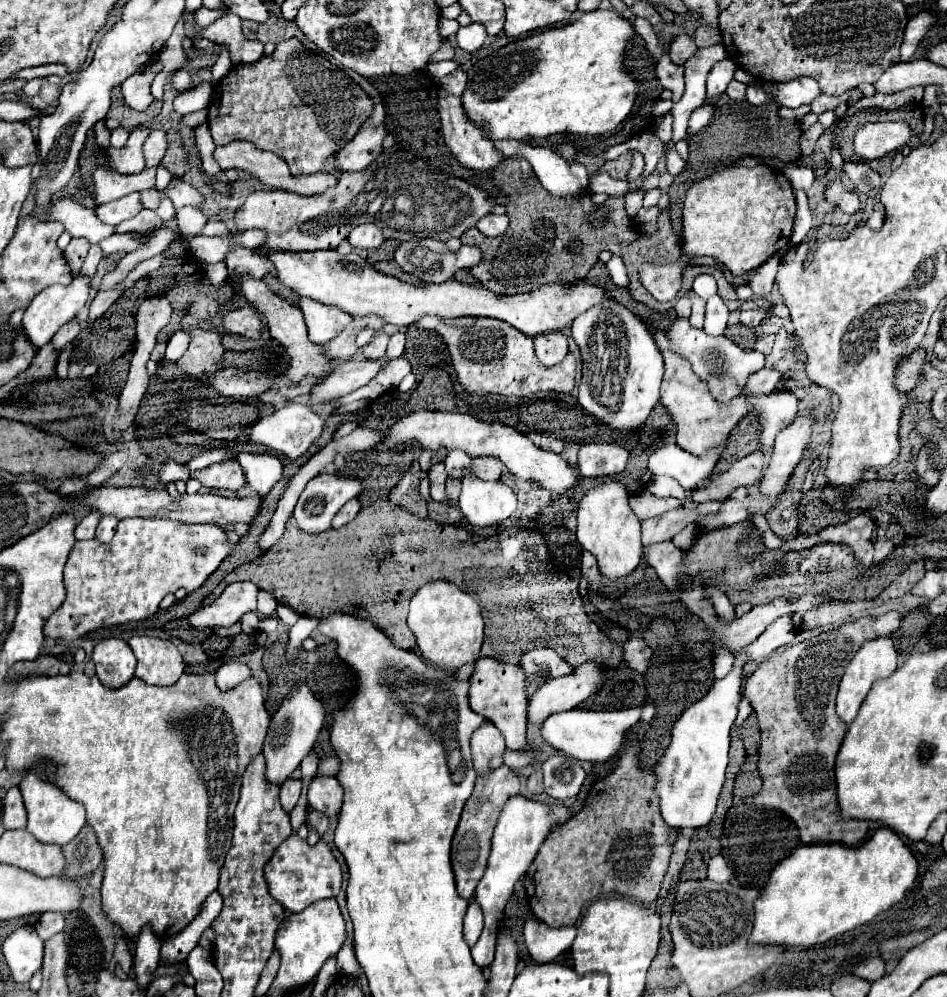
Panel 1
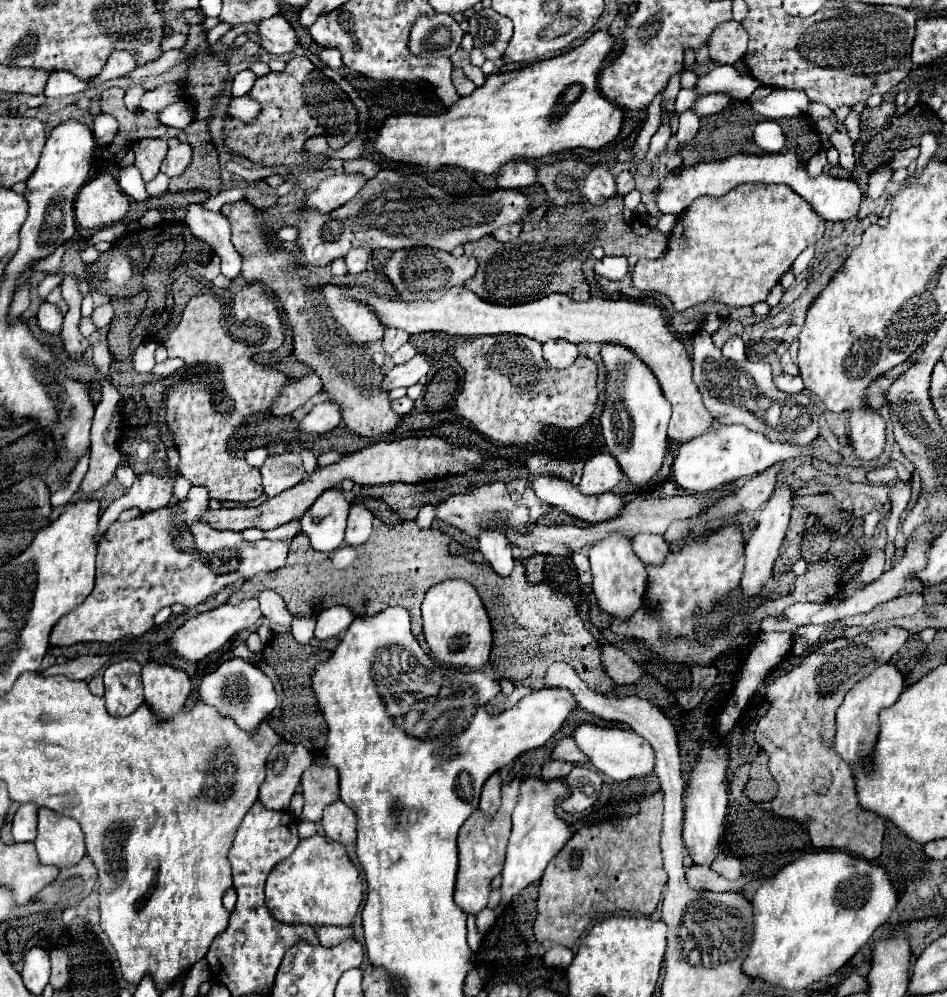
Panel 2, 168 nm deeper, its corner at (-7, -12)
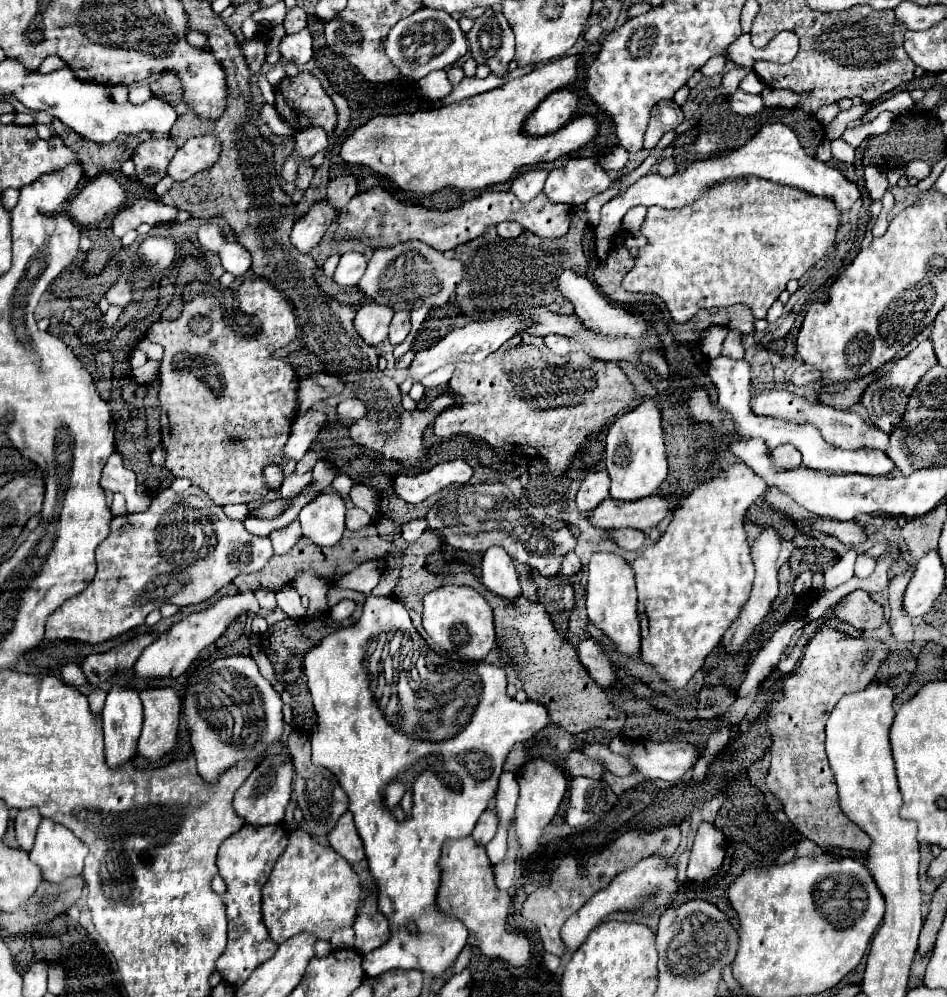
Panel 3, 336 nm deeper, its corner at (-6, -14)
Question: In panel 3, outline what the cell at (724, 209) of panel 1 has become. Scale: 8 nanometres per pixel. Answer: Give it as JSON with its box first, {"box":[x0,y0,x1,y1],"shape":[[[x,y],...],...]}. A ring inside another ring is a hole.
{"box":[624,177,840,323],"shape":[[[756,177],[726,181],[688,207],[648,209],[640,227],[648,243],[640,249],[636,265],[626,273],[624,289],[662,297],[676,323],[688,321],[700,309],[730,307],[736,303],[748,305],[756,319],[764,319],[770,305],[786,289],[786,283],[800,279],[834,245],[838,223],[840,211],[828,199]]]}

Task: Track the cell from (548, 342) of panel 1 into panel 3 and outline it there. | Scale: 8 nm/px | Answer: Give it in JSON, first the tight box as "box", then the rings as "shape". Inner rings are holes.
{"box":[546,335,570,355],"shape":[[[548,335],[546,339],[546,345],[550,351],[554,351],[556,355],[568,355],[570,353],[570,341],[566,337],[556,337],[556,335]]]}

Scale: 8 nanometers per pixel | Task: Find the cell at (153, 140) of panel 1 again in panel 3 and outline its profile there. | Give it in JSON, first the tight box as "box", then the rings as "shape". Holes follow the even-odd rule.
{"box":[168,135,220,181],"shape":[[[206,135],[206,137],[192,137],[188,139],[174,155],[174,159],[168,165],[168,175],[174,181],[186,181],[198,171],[208,169],[214,165],[220,153],[220,141]]]}

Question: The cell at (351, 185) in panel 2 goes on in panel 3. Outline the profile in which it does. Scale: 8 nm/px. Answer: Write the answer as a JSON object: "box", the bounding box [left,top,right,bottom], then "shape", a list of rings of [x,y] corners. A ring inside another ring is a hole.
{"box":[290,197,338,253],"shape":[[[328,197],[312,203],[308,207],[308,211],[292,227],[292,233],[290,233],[292,245],[298,251],[308,253],[316,243],[320,243],[326,229],[334,221],[336,213],[338,213],[338,209],[328,201]]]}

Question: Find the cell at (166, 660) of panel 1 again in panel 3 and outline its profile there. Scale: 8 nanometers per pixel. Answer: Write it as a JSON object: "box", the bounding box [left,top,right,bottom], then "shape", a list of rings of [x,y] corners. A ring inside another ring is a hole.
{"box":[138,687,182,759],"shape":[[[150,687],[140,691],[144,705],[144,727],[138,753],[146,759],[160,759],[176,745],[182,701],[172,687]]]}

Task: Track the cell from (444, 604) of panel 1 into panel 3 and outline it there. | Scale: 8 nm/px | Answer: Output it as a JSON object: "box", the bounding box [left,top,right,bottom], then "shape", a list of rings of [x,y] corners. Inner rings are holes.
{"box":[422,585,494,661],"shape":[[[446,585],[430,591],[424,597],[422,625],[428,637],[444,651],[458,653],[470,661],[484,661],[494,645],[494,617],[488,601],[472,587]]]}

